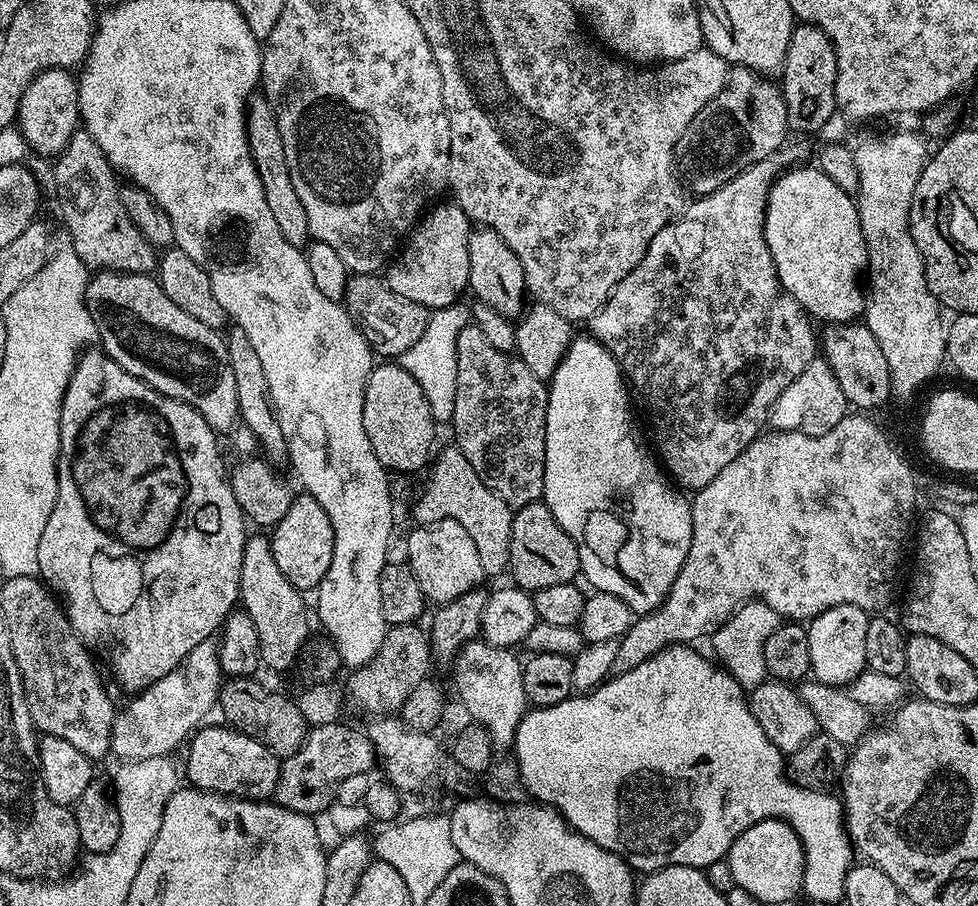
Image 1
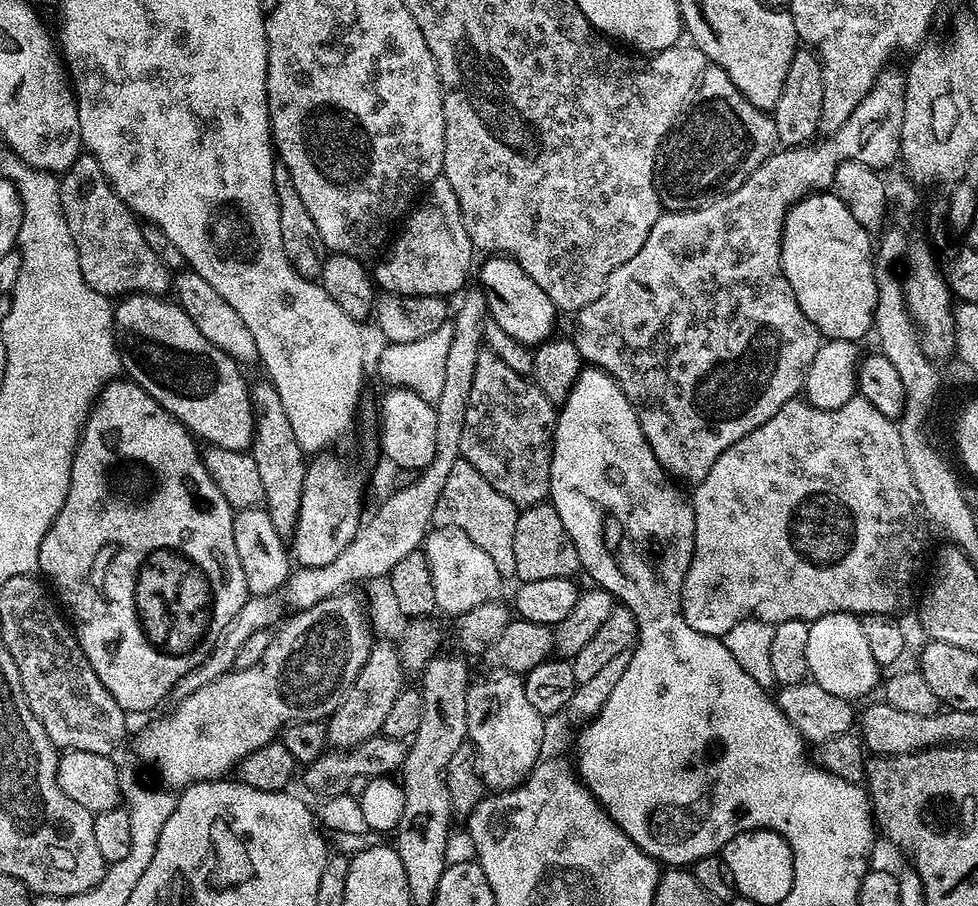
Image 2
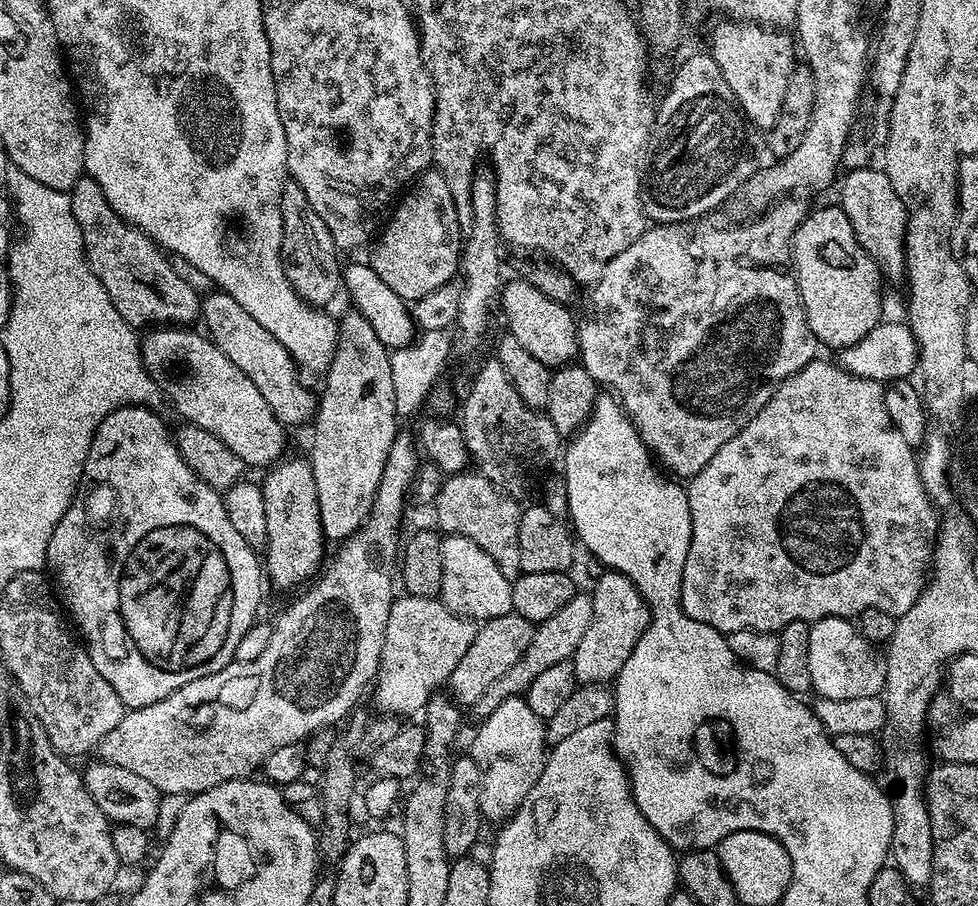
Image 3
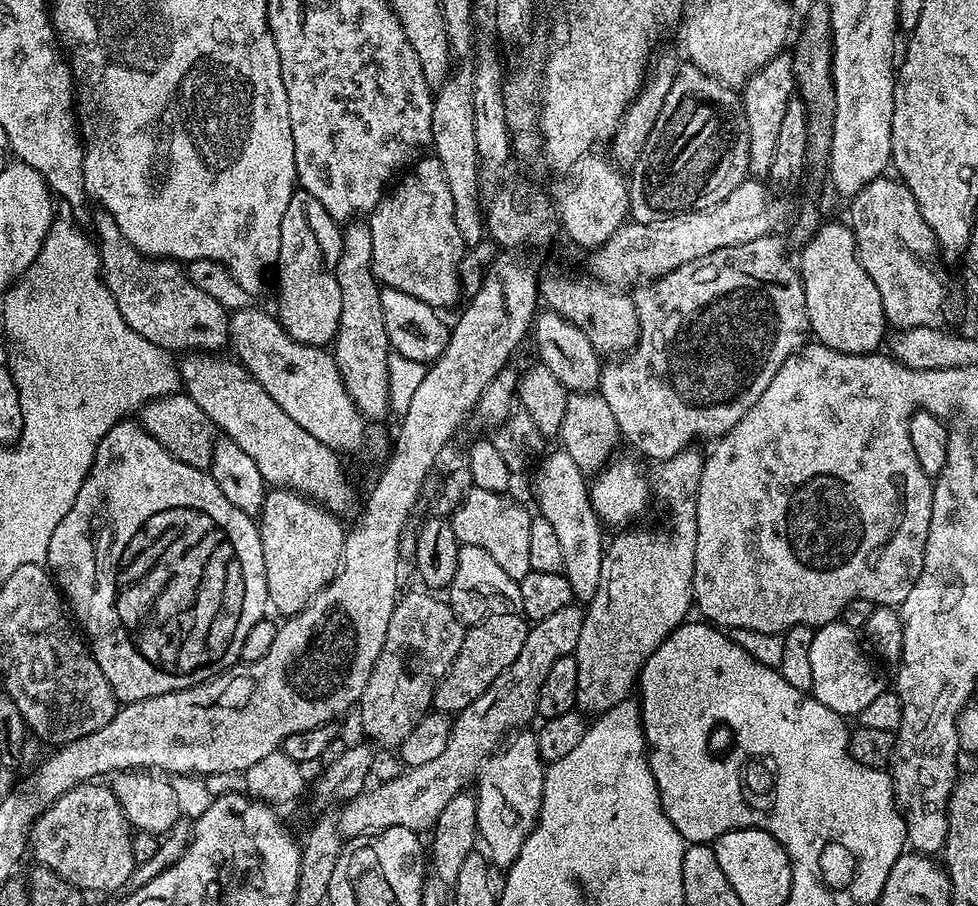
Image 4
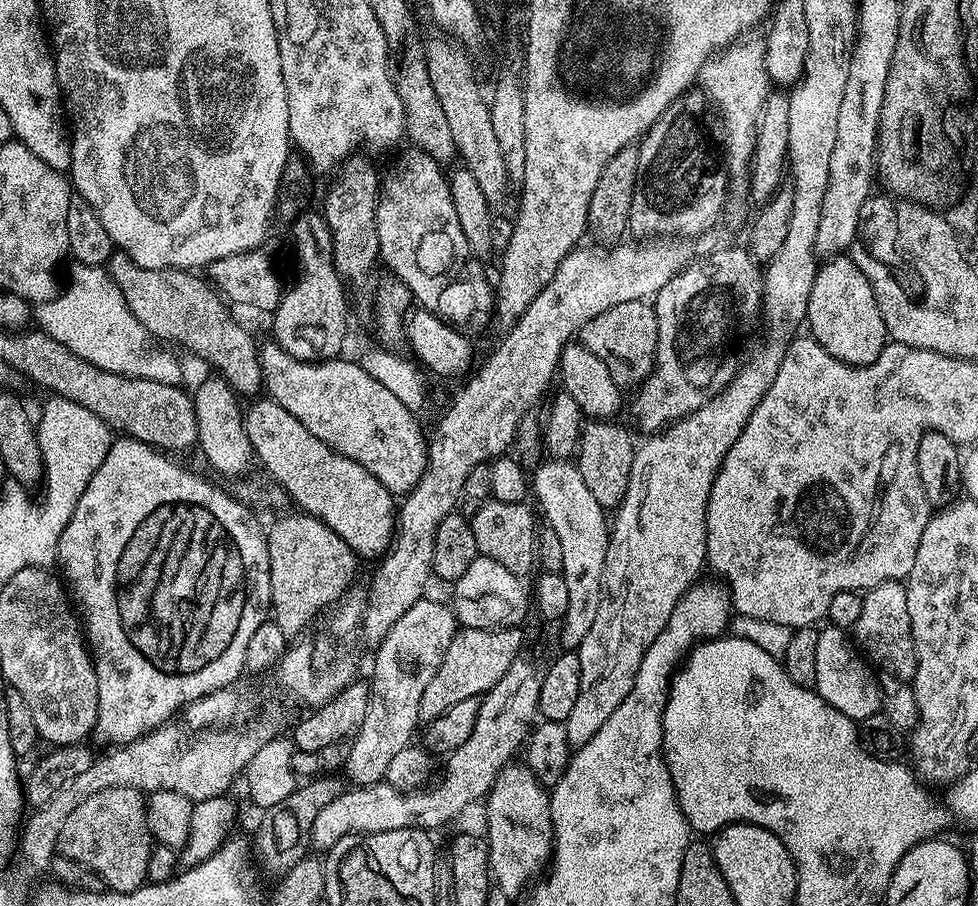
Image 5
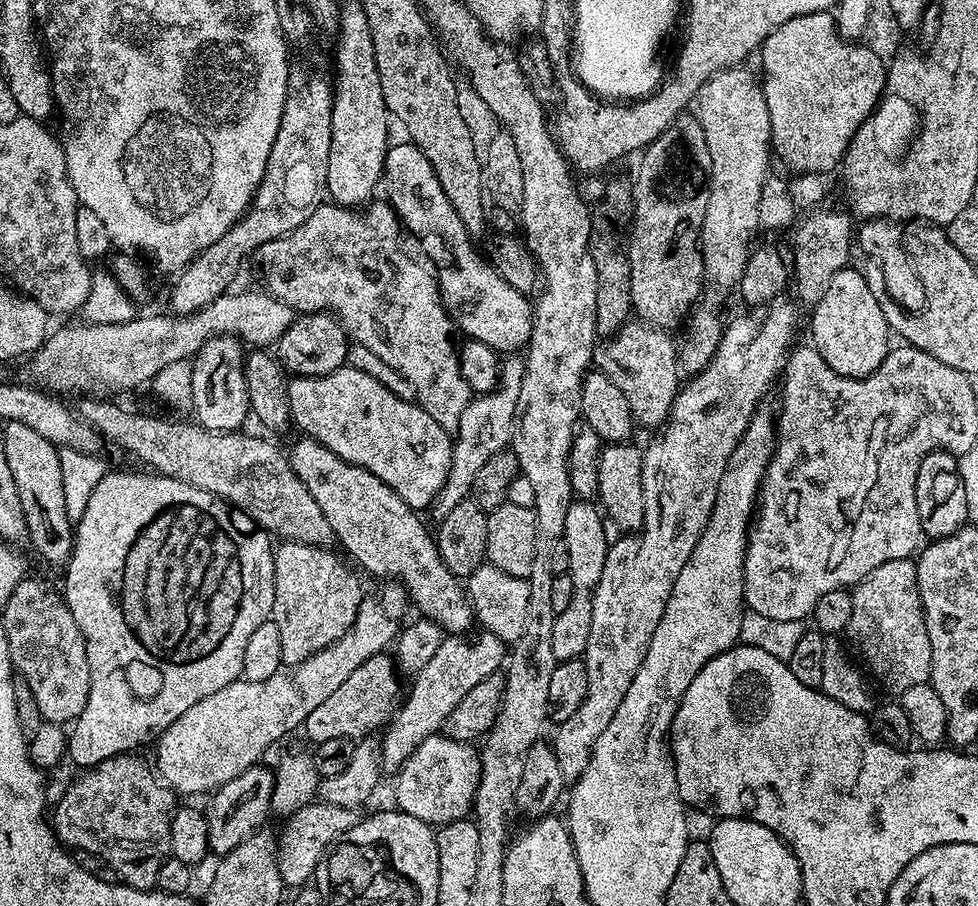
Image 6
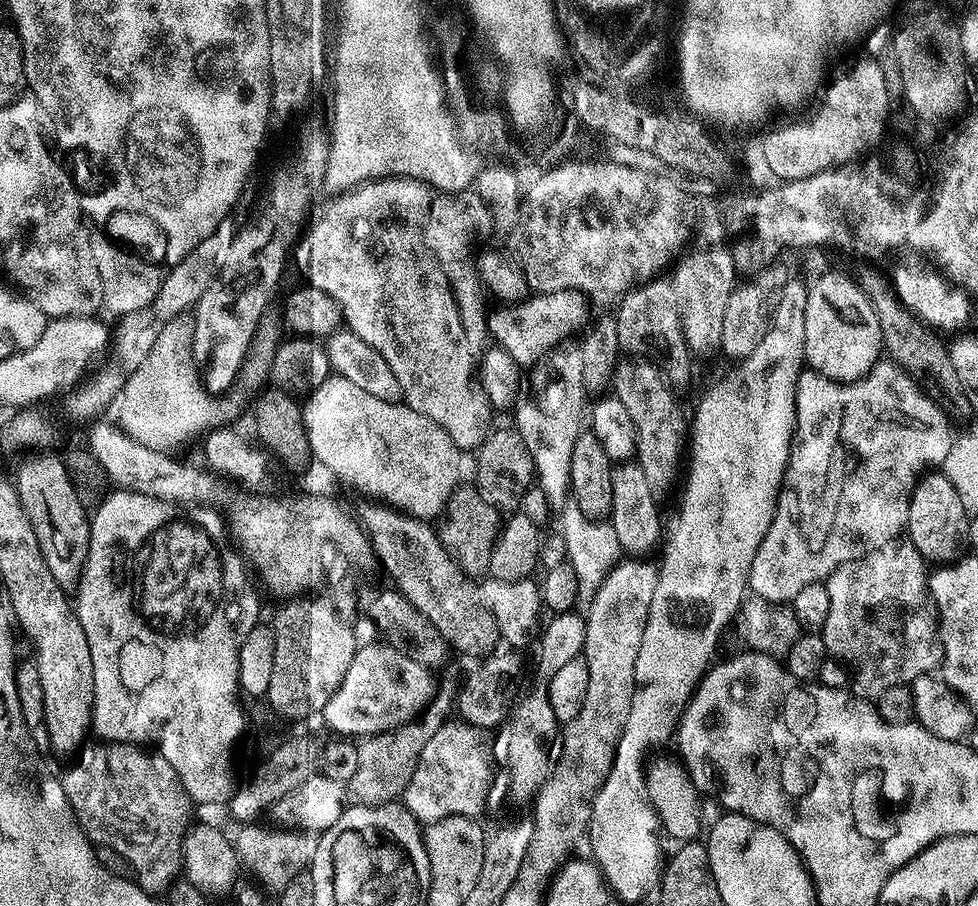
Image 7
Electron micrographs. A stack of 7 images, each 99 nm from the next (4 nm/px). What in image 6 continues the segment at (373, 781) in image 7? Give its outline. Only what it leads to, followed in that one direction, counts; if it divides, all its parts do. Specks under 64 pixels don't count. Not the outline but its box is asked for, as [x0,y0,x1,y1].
[379,631,505,774]

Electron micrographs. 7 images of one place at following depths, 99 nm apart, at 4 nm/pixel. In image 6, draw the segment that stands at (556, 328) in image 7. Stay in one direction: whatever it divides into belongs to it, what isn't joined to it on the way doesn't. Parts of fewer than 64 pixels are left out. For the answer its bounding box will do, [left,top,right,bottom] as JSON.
[382,143,533,354]

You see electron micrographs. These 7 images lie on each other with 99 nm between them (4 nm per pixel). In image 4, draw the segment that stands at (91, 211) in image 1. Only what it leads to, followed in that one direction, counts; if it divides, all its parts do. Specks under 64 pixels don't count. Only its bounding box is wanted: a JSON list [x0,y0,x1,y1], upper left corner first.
[92,210,229,354]

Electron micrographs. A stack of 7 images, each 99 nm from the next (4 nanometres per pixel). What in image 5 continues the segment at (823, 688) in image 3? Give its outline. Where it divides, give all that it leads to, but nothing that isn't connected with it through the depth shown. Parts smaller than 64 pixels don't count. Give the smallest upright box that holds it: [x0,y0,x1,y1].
[814,627,882,722]

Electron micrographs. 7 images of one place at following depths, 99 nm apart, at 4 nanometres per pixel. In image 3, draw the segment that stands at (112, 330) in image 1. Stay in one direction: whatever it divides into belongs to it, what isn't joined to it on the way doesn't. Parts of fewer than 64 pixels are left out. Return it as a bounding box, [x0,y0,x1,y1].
[140,326,288,465]

